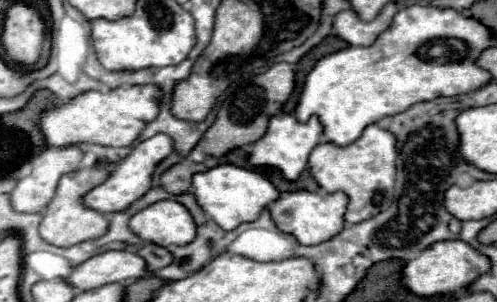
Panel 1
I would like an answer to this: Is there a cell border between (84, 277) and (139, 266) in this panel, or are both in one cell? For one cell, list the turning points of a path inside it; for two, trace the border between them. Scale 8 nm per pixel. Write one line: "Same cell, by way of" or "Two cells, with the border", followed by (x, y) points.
Same cell, by way of (106, 278)

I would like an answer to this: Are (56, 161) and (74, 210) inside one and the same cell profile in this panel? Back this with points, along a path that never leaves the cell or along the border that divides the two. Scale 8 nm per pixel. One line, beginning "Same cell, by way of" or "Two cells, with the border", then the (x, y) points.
Two cells, with the border (46, 208), (56, 193), (59, 179), (79, 169), (82, 165)

